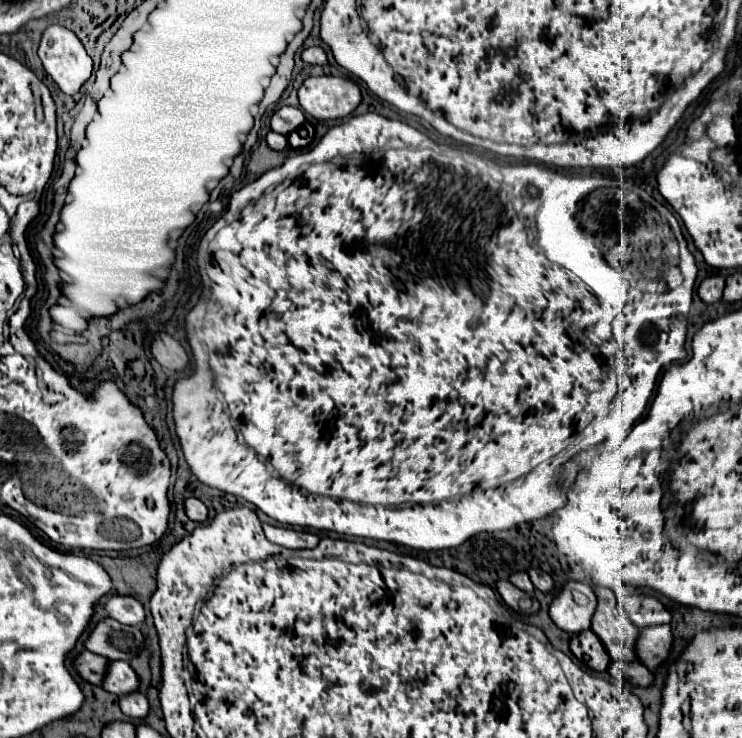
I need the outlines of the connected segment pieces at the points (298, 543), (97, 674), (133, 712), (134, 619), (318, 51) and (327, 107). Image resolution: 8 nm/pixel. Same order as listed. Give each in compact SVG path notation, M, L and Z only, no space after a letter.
M263 525L263 529L269 541L287 549L313 549L319 543L319 537L309 531L295 531L289 527L273 527L273 525Z
M83 651L77 661L77 671L83 675L85 681L93 683L93 685L101 685L105 675L107 675L107 665L109 665L109 659L107 657L101 657L97 653L91 653L91 651Z
M143 693L123 695L119 699L119 707L131 719L145 719L149 715L149 701L147 701L147 697Z
M111 597L105 607L109 617L121 621L123 625L141 625L145 621L143 605L135 597Z
M321 47L303 49L301 59L303 59L303 63L307 63L307 65L325 65L325 63L327 63L327 55L325 55L325 51L323 51Z
M333 75L307 77L299 89L299 103L315 119L345 119L361 103L361 91L349 79Z

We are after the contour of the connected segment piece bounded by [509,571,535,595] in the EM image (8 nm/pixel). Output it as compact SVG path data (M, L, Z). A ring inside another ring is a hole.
M519 571L519 573L513 573L511 577L509 577L509 581L515 585L515 587L519 587L521 591L525 591L525 593L529 593L529 595L533 595L533 583L529 581L529 575L525 573L525 571Z

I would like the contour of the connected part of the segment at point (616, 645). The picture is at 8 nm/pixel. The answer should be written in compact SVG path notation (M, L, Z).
M597 587L597 613L593 615L593 633L603 641L607 647L609 655L615 661L637 661L637 639L639 639L639 629L631 623L629 615L619 607L615 595L605 589Z

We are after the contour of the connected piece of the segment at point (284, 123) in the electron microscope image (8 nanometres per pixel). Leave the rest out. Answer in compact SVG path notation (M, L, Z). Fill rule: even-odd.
M281 107L271 117L271 129L281 133L281 135L289 135L303 121L305 121L305 115L303 115L303 111L299 107Z

